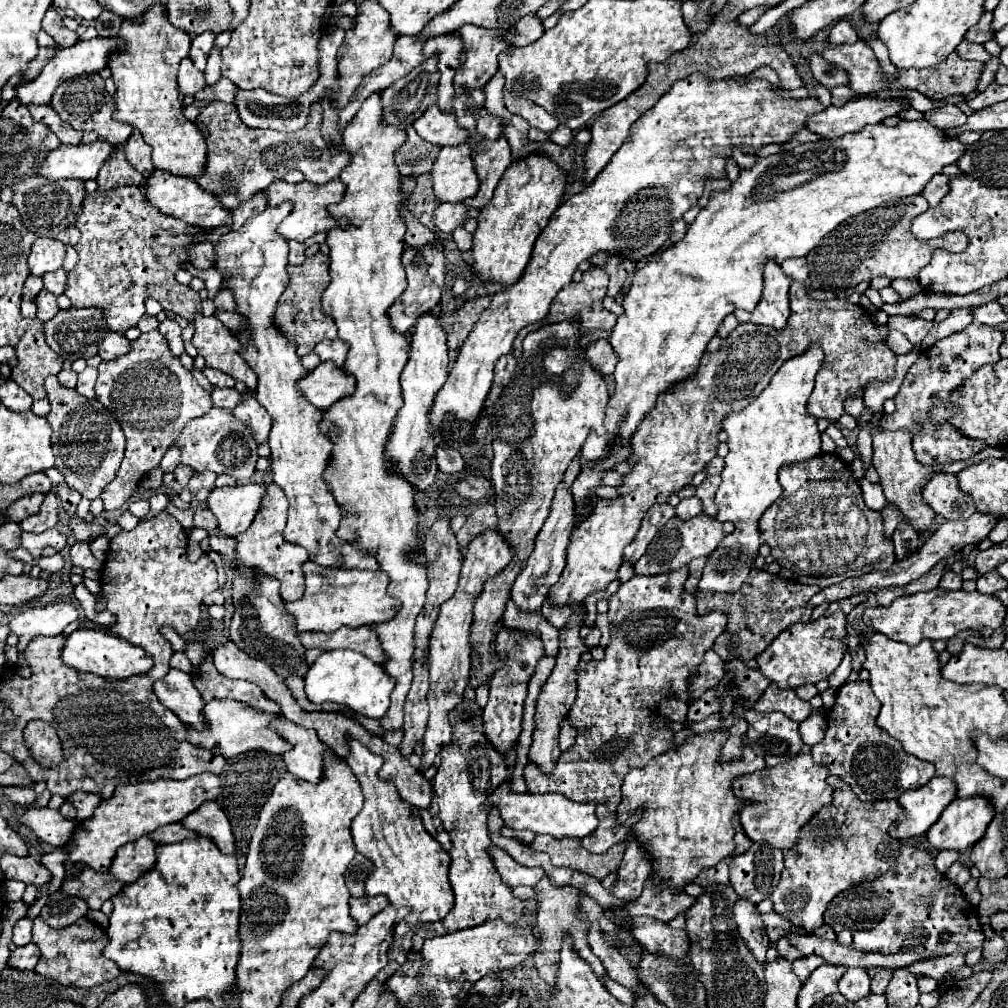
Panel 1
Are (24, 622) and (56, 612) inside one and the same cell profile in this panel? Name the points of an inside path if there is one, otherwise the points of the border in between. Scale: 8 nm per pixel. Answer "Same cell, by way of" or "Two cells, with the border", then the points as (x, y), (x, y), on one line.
Same cell, by way of (40, 617)

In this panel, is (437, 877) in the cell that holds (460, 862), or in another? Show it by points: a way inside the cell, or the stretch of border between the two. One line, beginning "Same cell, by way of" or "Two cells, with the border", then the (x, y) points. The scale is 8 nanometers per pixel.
Two cells, with the border (446, 916), (453, 909), (453, 905), (455, 905), (455, 894), (452, 892), (448, 878), (451, 862), (449, 852)

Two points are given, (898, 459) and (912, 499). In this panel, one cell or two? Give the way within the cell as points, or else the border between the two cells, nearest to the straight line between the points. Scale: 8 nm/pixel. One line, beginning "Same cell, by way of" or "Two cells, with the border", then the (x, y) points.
Same cell, by way of (916, 477)

